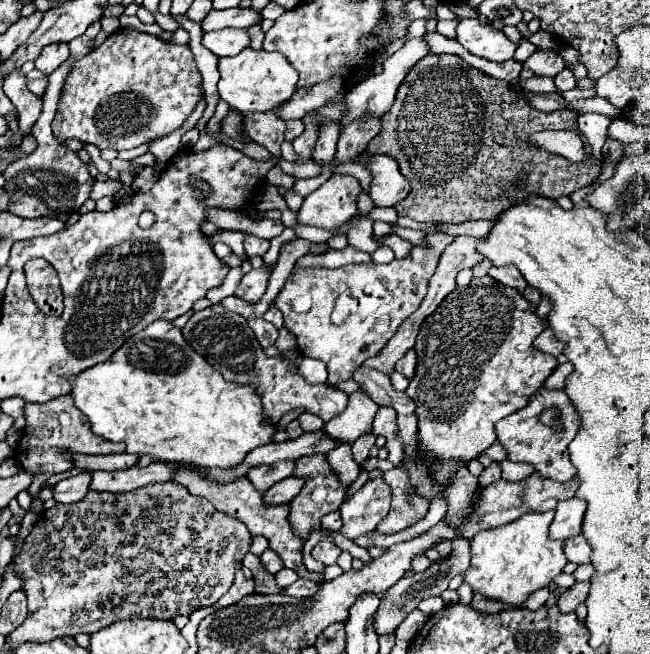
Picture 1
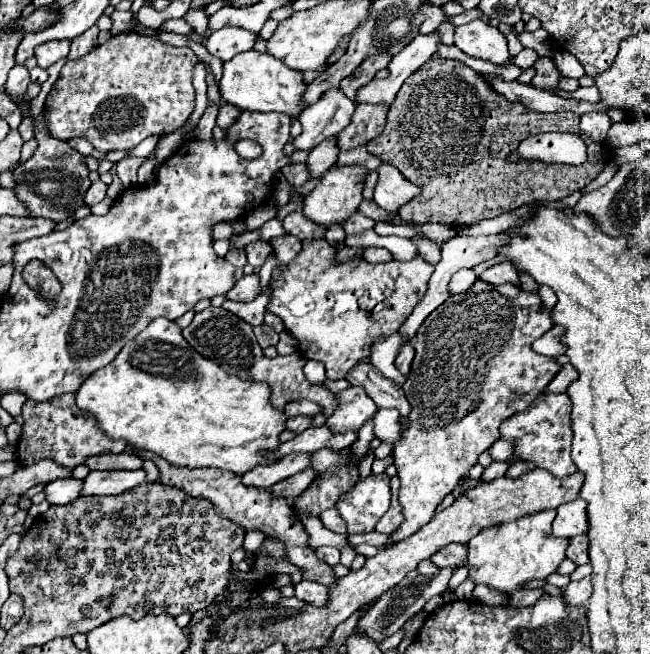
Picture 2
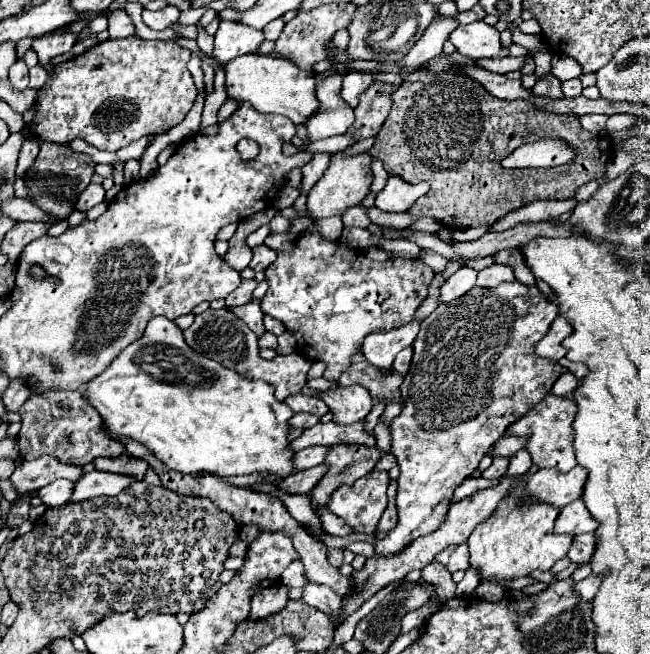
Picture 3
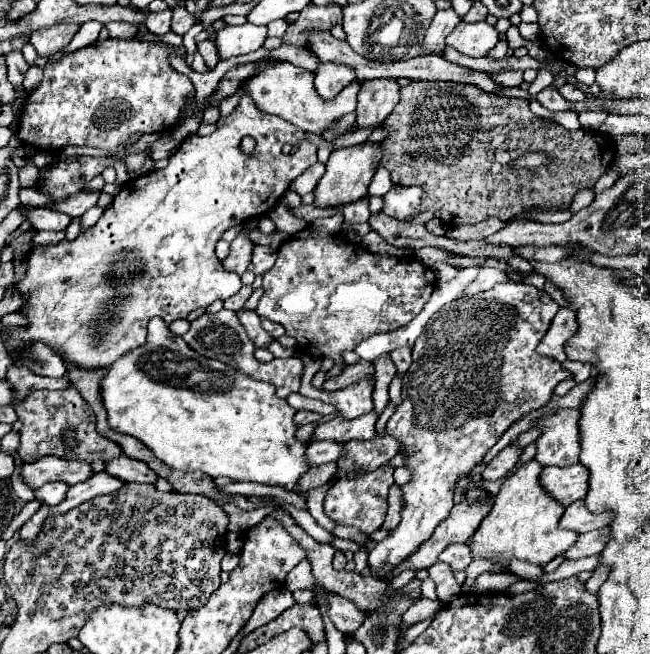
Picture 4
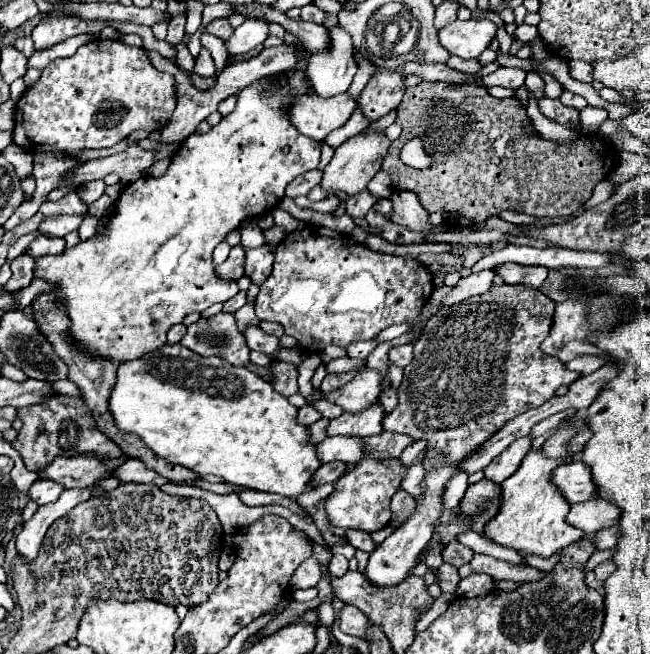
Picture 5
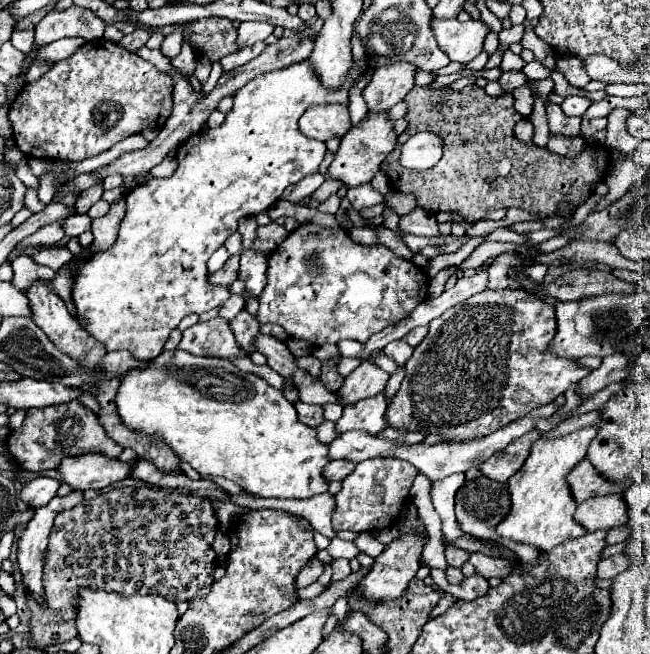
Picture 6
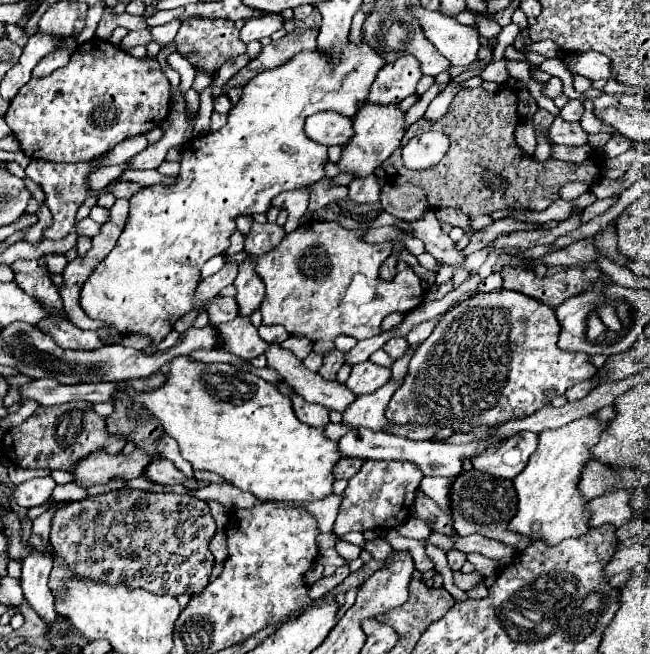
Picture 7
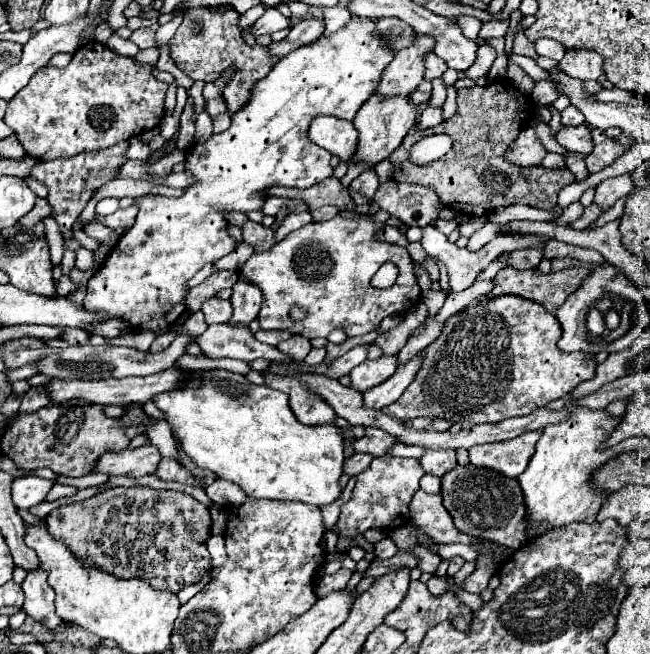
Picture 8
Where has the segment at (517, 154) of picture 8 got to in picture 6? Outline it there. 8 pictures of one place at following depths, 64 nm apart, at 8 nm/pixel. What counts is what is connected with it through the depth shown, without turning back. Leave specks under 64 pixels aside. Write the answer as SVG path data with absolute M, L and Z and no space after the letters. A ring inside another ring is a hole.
M524 118L524 120L520 120L518 124L516 124L516 128L514 128L514 134L518 134L518 138L520 138L520 142L532 142L532 136L534 136L534 128L532 128L532 122L528 120L528 118Z

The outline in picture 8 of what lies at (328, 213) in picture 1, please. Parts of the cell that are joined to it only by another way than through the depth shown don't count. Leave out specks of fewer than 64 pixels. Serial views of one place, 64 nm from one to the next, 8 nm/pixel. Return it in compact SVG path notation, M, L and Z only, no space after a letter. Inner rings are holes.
M374 92L354 118L354 128L358 130L358 152L352 160L366 160L376 166L380 160L388 158L404 140L408 130L418 122L418 106L410 102L410 96L382 96Z

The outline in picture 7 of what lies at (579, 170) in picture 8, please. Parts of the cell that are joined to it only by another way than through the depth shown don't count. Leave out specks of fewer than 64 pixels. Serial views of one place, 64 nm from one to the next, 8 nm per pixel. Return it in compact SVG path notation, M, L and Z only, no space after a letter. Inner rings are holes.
M554 144L552 146L552 152L554 152L554 158L562 158L564 162L572 162L572 164L582 164L588 156L590 156L590 146L580 146L580 148L574 148L574 146L558 146Z

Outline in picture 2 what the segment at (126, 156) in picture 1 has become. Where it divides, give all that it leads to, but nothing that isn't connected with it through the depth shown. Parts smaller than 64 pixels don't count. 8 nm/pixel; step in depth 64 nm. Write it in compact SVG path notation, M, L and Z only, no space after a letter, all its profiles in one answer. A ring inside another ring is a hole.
M156 135L147 137L130 151L130 156L147 158L154 151L159 139L160 137Z

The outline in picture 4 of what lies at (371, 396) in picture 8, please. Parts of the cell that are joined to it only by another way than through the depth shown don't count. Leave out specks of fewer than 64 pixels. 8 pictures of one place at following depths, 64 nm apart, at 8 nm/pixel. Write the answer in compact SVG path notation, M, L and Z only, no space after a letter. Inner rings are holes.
M368 412L354 420L346 420L342 416L332 418L326 424L320 424L314 432L314 440L372 440L376 436L376 412Z

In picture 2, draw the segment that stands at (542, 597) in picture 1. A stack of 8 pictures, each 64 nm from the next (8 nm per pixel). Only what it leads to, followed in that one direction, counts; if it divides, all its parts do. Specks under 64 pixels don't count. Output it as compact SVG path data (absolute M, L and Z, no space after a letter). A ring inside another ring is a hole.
M540 588L534 590L518 590L514 594L510 594L510 604L512 606L532 606L536 600L540 600L544 592Z

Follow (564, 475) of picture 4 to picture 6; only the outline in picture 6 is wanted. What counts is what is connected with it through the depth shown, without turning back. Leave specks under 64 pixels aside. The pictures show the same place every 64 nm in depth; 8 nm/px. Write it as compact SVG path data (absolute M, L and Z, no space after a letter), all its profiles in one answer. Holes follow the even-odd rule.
M584 458L570 474L568 474L568 482L572 488L572 494L576 498L576 502L584 502L588 498L594 496L602 496L602 494L612 494L612 492L624 492L624 488L630 486L628 480L624 482L610 482L608 478L604 478L588 458Z

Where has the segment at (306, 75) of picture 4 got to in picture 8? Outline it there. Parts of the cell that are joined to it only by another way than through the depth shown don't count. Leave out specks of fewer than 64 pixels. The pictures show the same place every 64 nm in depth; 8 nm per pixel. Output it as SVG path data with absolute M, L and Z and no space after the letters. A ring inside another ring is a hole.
M320 116L312 122L310 128L310 140L322 148L326 148L330 154L338 156L340 162L352 160L358 146L358 132L348 120L332 118L332 116Z

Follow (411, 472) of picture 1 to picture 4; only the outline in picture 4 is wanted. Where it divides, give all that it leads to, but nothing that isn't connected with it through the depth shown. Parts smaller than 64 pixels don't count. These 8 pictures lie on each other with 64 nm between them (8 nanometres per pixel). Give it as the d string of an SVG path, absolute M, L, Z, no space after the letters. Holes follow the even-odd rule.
M504 282L496 284L488 292L450 302L428 320L424 332L412 348L414 362L402 380L402 404L386 424L386 432L404 444L402 452L408 452L406 466L414 470L414 478L410 484L402 486L406 502L402 522L370 550L368 566L378 578L392 580L392 570L412 556L418 546L432 536L434 528L448 518L450 508L454 506L452 490L456 480L468 476L468 472L484 458L488 448L496 444L500 434L506 432L506 428L510 428L520 416L542 408L552 398L556 384L572 378L572 374L564 370L560 362L536 352L536 346L550 328L558 308L560 306L544 290L522 282Z

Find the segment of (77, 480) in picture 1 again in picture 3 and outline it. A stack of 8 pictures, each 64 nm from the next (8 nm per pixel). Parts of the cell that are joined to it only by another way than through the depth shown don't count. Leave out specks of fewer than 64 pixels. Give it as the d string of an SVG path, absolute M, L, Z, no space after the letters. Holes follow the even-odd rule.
M56 480L48 484L48 488L40 488L38 496L46 506L64 506L68 502L68 496L72 494L74 484L68 480Z

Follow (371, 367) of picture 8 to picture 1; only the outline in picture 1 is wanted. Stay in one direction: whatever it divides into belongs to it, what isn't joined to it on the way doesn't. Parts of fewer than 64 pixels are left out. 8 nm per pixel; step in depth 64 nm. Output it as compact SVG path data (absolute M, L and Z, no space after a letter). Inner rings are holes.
M358 388L348 396L348 406L342 414L334 416L324 424L324 430L340 442L356 442L358 436L372 430L372 420L378 410L378 404L364 396L364 390Z

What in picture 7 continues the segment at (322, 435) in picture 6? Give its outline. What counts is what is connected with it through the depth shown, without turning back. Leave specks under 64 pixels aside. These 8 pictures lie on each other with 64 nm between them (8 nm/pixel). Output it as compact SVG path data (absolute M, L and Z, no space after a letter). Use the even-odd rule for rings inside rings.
M329 422L325 427L324 427L324 435L327 438L330 438L331 440L338 441L340 438L342 438L345 434L352 430L358 430L359 427L355 428L350 428L345 425L341 425L340 423L335 424L332 422Z

